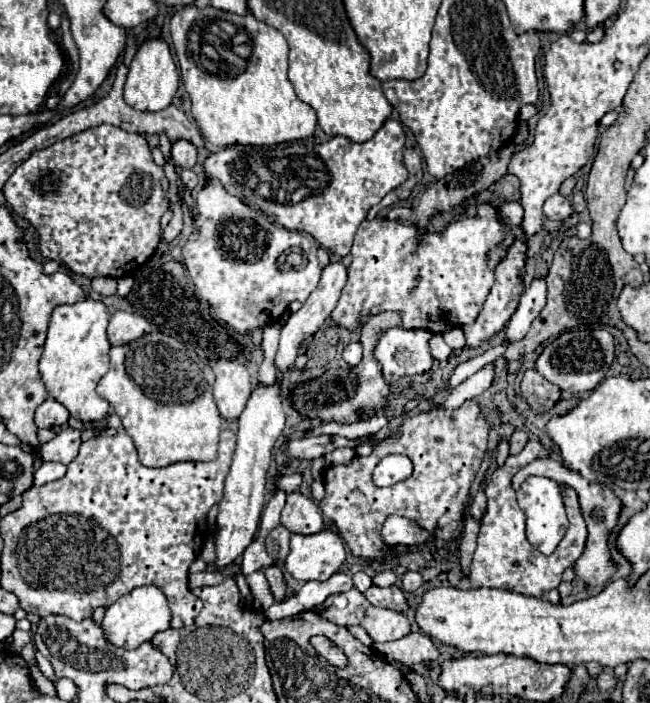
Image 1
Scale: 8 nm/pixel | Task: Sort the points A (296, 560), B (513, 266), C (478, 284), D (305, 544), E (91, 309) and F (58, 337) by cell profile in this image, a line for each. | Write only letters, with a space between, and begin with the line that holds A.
A D
B
C
E F

